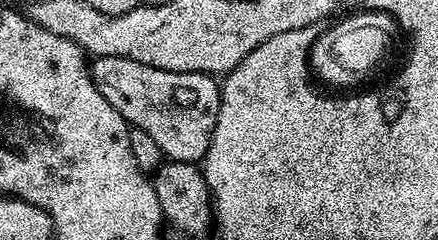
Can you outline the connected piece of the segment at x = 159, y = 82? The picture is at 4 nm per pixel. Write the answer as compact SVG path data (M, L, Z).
M122 56L95 58L91 62L90 73L104 99L111 103L128 125L151 135L167 160L197 164L206 156L221 101L221 86L215 76L200 72L168 72Z

